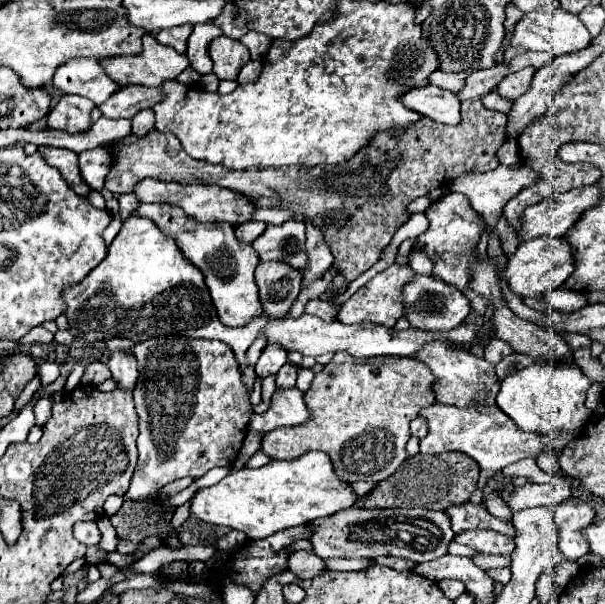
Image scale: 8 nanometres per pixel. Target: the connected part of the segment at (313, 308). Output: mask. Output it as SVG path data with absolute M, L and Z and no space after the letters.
M320 297L308 301L308 305L306 305L306 313L316 315L316 317L320 317L320 319L324 319L324 321L336 319L336 317L338 317L338 311L340 311L340 309L338 309L334 303L324 301L324 299L320 299Z

